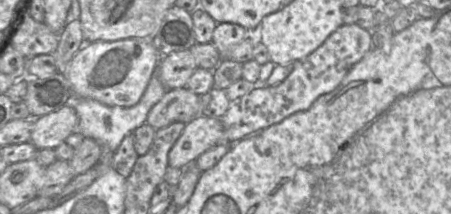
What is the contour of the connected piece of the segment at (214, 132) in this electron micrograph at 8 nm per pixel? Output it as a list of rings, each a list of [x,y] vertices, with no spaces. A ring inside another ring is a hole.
[[[198,115],[186,124],[169,152],[169,167],[184,169],[212,147],[223,142],[223,123],[219,118]]]

